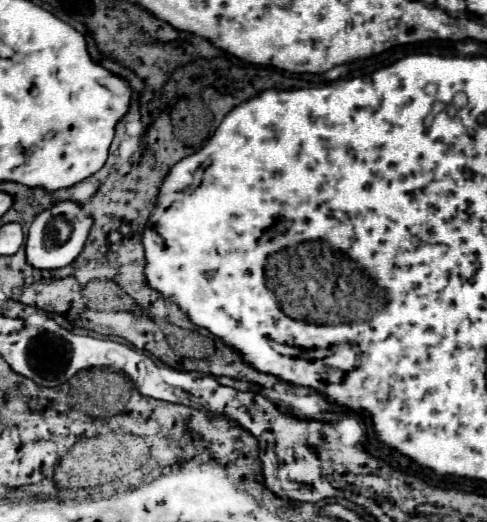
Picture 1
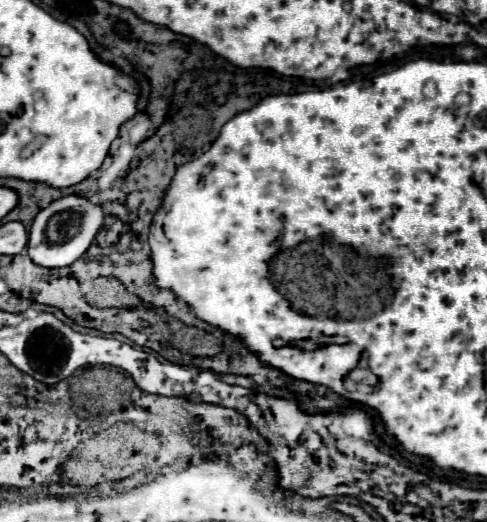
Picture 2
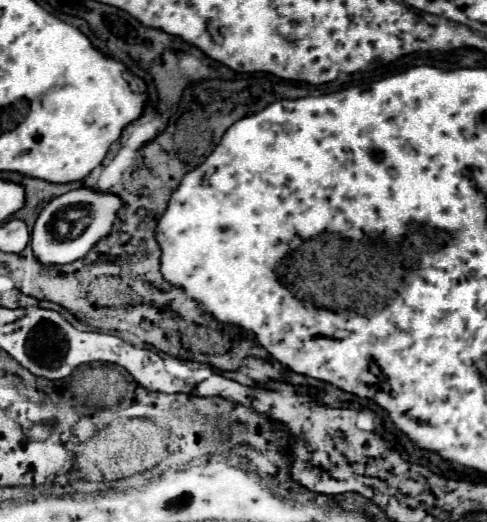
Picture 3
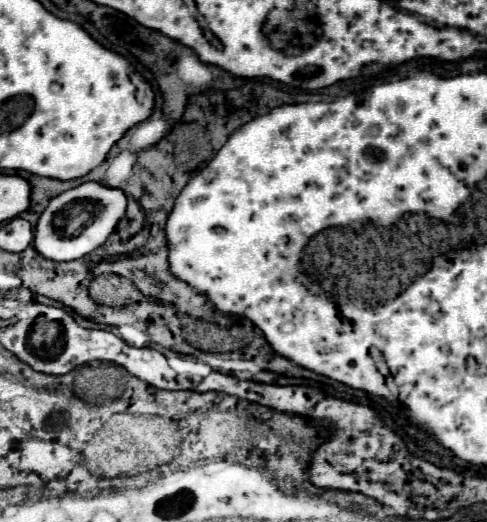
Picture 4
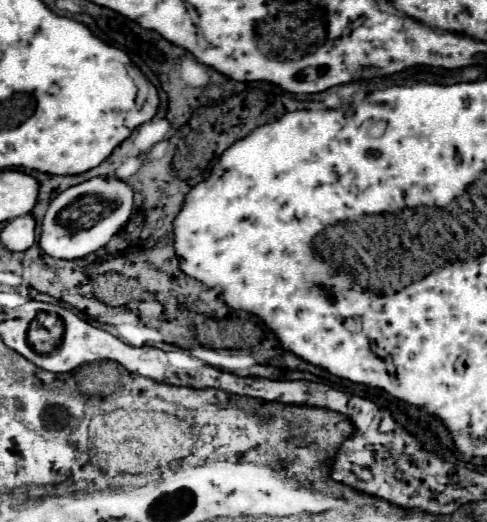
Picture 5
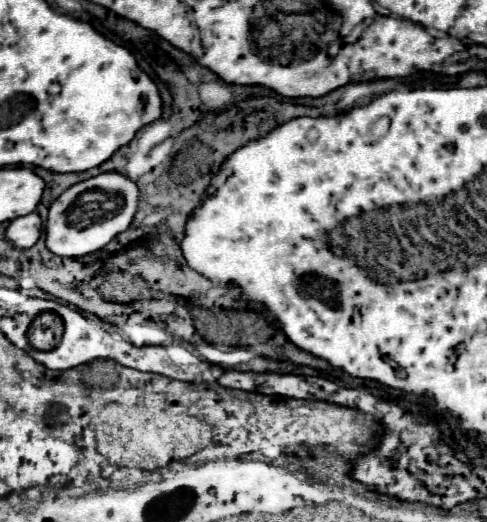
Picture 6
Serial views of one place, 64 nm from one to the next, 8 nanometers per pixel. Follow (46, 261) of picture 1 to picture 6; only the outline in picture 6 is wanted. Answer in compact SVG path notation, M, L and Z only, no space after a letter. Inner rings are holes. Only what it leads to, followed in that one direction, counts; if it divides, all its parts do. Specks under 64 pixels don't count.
M104 172L68 188L52 206L46 222L46 246L56 256L78 258L104 248L120 232L128 230L138 210L140 190L120 172Z

